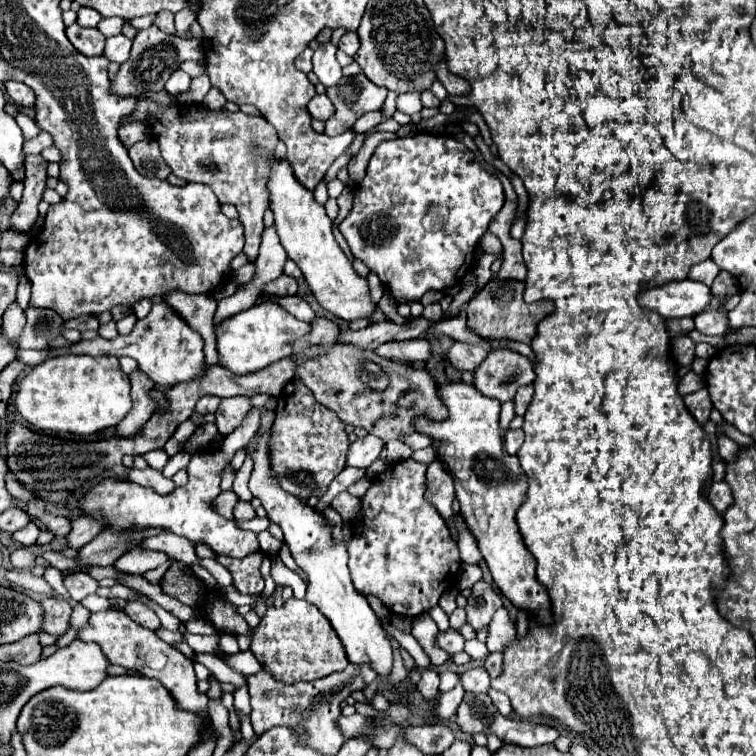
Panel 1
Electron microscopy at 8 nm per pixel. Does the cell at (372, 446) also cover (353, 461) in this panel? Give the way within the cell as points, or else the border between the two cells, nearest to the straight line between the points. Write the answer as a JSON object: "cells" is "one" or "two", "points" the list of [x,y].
{"cells":"one","points":[[359,454]]}

